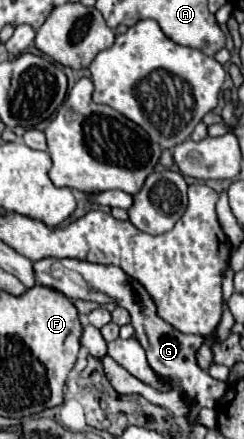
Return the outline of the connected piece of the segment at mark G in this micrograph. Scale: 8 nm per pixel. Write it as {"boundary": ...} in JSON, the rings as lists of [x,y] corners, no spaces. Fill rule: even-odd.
{"boundary":[[[40,259],[34,263],[36,271],[36,281],[42,287],[50,287],[54,291],[60,291],[68,299],[86,299],[86,301],[96,301],[100,305],[104,303],[114,303],[124,307],[130,317],[132,317],[132,327],[136,331],[136,339],[140,345],[146,349],[146,357],[150,367],[166,379],[170,385],[178,385],[186,399],[190,399],[194,405],[188,415],[188,423],[194,421],[196,413],[202,407],[216,407],[216,401],[226,393],[228,383],[218,381],[208,375],[208,371],[200,369],[196,365],[194,353],[198,347],[204,343],[200,335],[186,335],[182,331],[174,331],[170,323],[166,323],[158,313],[156,313],[156,303],[150,299],[148,291],[130,275],[126,275],[120,267],[116,265],[96,265],[88,261],[78,261],[78,259]]]}

